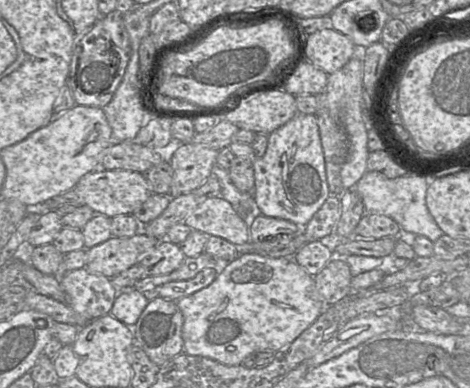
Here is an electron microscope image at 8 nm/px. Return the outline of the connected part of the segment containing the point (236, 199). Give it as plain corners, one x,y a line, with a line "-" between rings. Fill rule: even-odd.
215,165
213,168
212,175
220,181
220,197
228,201
235,208
250,228
254,219
261,214
252,192
238,190
230,179
229,170
225,170
218,165

